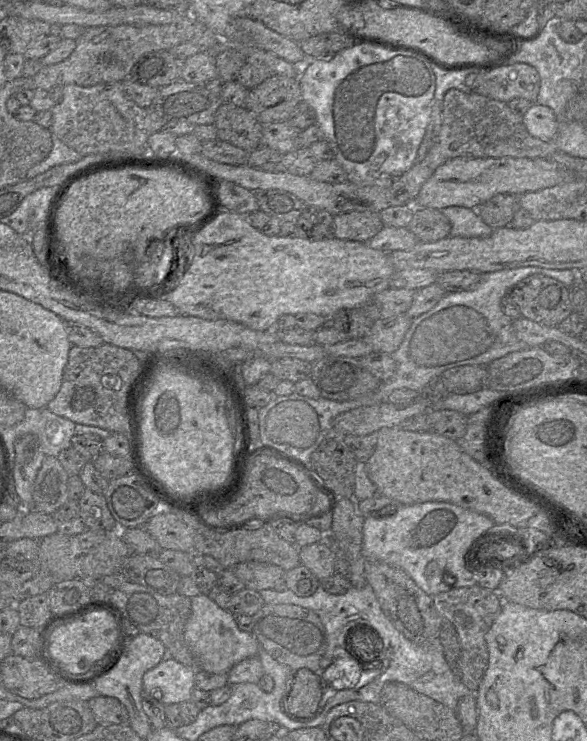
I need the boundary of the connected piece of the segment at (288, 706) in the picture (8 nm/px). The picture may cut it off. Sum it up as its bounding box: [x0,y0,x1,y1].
[285,668,323,720]

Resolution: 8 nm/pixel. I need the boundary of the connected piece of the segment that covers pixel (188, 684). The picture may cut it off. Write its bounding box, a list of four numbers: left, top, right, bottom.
[143,658,197,705]

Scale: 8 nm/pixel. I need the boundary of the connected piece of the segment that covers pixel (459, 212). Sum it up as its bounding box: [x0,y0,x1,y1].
[440,206,493,237]

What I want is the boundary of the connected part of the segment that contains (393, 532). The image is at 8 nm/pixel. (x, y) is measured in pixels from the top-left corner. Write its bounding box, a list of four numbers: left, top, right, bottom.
[362,501,495,596]

